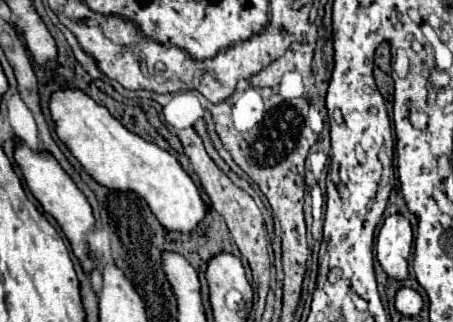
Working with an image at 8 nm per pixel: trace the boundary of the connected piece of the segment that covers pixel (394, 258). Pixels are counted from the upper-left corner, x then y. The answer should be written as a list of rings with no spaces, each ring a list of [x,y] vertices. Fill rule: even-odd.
[[[390,215],[376,241],[376,259],[382,271],[408,271],[412,249],[412,225],[402,215]]]

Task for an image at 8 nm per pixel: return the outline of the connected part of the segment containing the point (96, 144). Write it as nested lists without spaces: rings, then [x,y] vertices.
[[[78,89],[56,91],[50,99],[50,113],[56,123],[58,137],[82,163],[86,173],[100,185],[142,195],[156,219],[172,231],[190,233],[204,219],[204,203],[198,187],[180,163],[168,151],[128,131],[108,113],[106,107],[98,105],[86,93]]]

